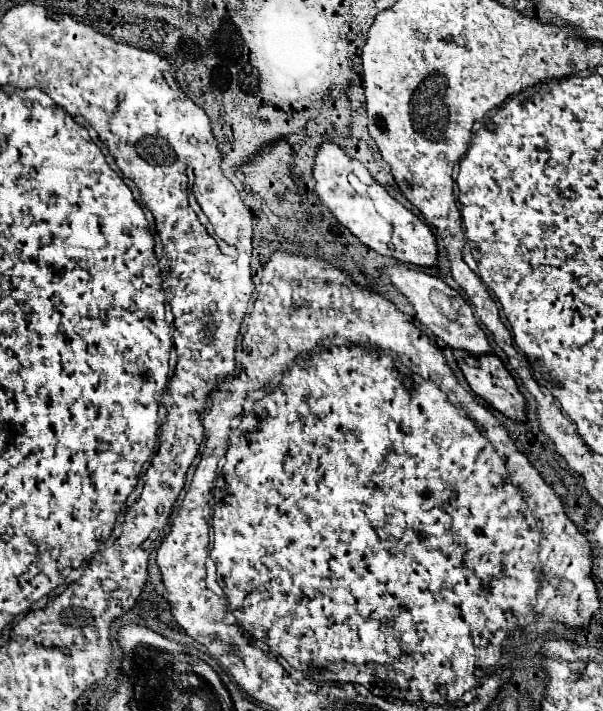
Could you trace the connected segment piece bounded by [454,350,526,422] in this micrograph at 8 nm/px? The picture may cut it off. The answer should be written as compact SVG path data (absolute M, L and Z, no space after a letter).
M456 350L454 356L474 394L484 398L492 408L496 408L506 418L520 422L526 420L524 396L520 394L514 378L510 376L510 372L504 368L502 360L496 354L488 352L476 356L474 366L462 360L464 352Z

